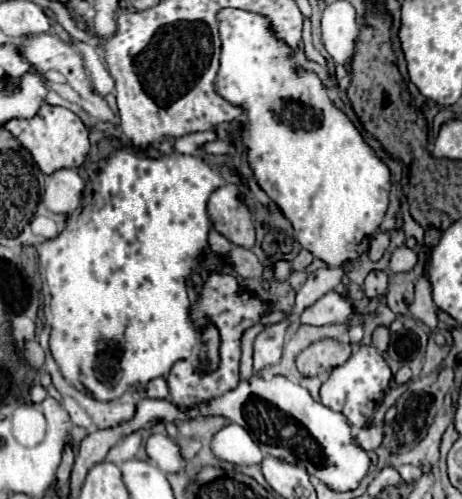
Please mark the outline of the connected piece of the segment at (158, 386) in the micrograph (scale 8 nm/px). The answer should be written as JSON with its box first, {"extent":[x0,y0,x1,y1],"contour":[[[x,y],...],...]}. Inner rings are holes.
{"extent":[146,377,168,399],"contour":[[[162,377],[152,379],[146,387],[146,395],[152,399],[166,399],[168,397],[168,383]]]}

